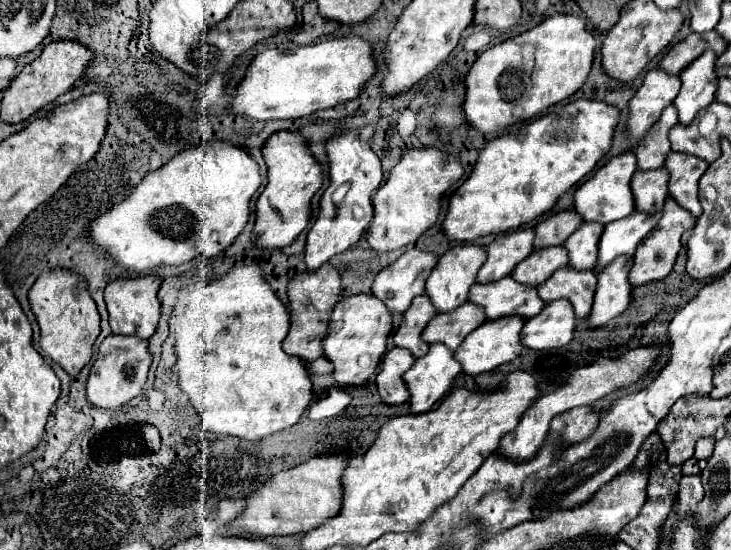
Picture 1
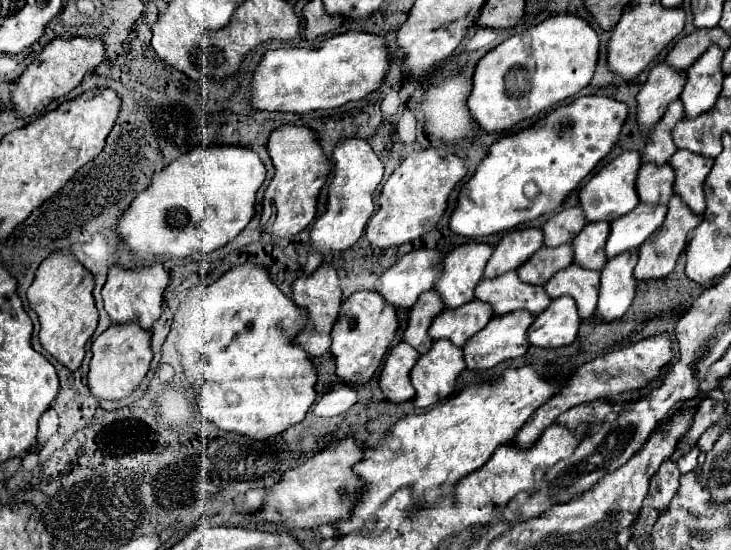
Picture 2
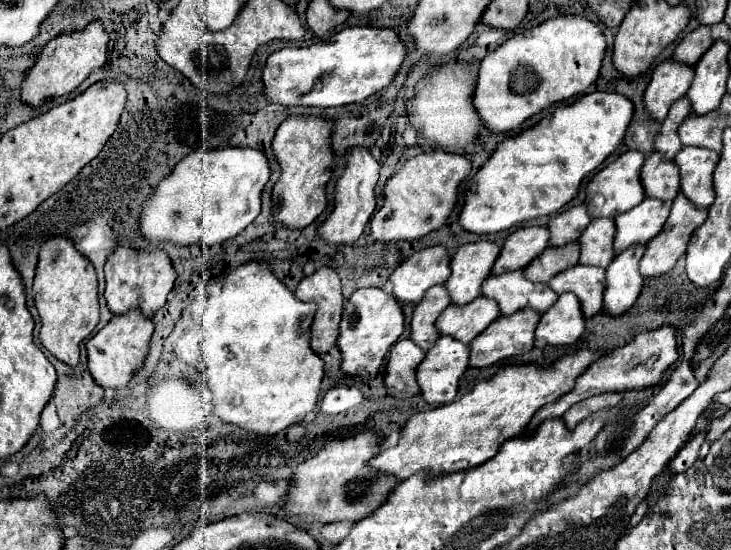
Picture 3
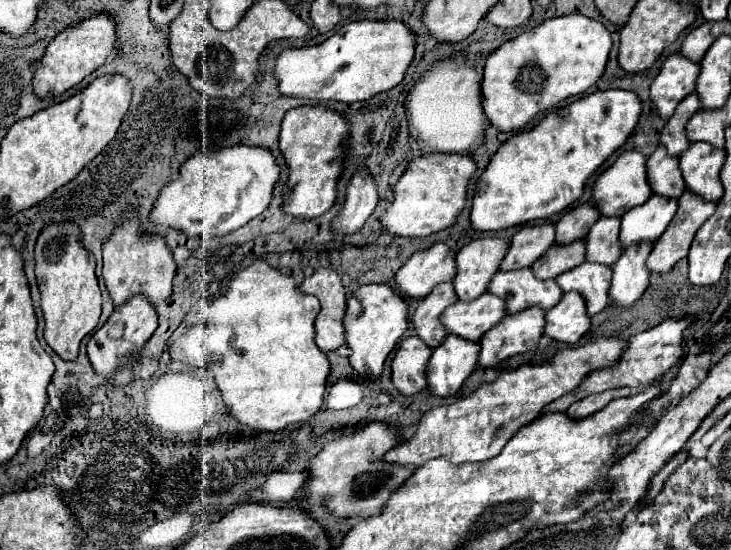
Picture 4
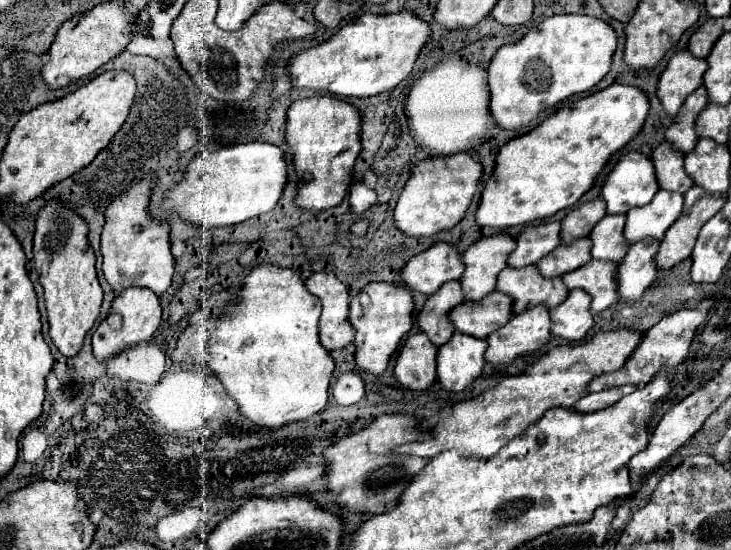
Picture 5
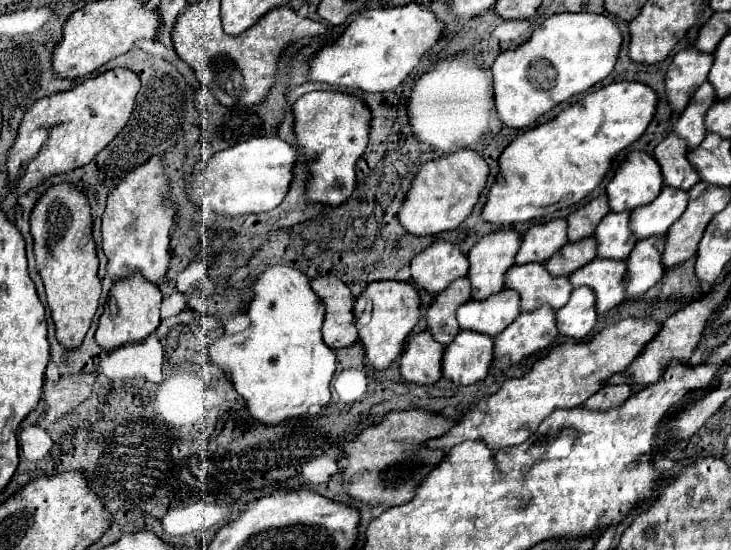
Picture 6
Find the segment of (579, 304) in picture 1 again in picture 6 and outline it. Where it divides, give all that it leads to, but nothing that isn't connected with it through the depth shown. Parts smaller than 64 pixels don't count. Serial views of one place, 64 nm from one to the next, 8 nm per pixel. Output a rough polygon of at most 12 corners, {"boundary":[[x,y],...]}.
{"boundary":[[594,258],[568,276],[596,294],[596,310],[624,302],[626,264]]}

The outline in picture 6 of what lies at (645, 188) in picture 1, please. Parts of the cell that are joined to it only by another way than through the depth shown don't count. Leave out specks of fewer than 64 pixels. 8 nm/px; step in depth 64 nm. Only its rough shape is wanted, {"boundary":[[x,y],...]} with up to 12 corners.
{"boundary":[[670,134],[654,158],[666,186],[690,190],[698,174],[686,160],[686,142]]}

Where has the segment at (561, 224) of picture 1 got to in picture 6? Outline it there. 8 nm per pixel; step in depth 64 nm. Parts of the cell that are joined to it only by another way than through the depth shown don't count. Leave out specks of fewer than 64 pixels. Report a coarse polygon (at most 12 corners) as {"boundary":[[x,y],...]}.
{"boundary":[[598,196],[568,216],[568,240],[594,234],[610,212]]}

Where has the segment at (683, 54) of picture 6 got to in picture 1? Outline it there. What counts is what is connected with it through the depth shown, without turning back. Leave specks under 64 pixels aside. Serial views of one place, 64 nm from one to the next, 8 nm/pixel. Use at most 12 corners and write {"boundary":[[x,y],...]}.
{"boundary":[[654,68],[628,104],[626,138],[642,140],[680,92]]}

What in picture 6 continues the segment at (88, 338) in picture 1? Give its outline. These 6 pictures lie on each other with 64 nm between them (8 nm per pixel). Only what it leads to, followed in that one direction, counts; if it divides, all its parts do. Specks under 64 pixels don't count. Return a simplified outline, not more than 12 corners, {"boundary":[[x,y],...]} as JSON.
{"boundary":[[52,186],[30,230],[56,340],[82,344],[102,294],[86,196]]}

